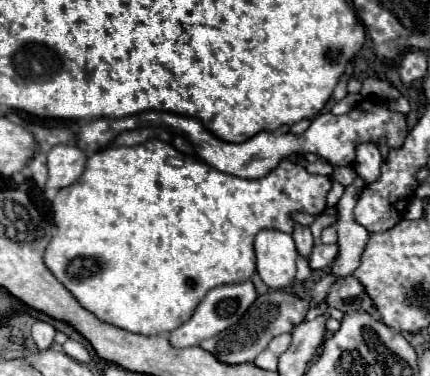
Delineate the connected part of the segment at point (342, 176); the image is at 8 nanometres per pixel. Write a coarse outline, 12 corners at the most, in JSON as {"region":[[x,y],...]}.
{"region":[[333,167],[333,177],[343,185],[351,185],[357,177],[353,167]]}

